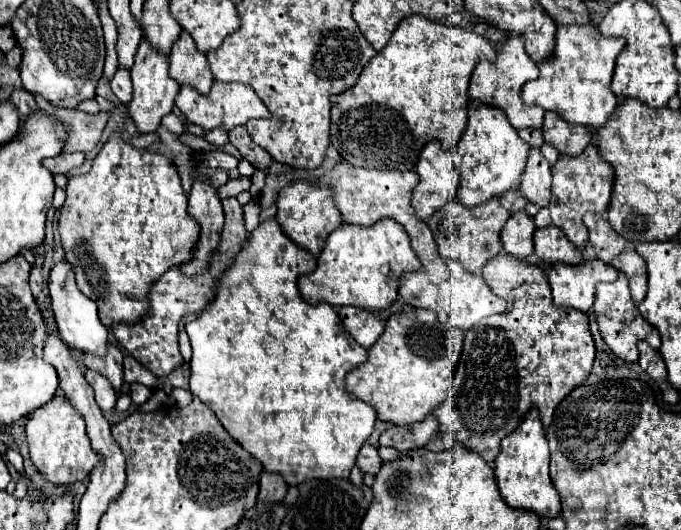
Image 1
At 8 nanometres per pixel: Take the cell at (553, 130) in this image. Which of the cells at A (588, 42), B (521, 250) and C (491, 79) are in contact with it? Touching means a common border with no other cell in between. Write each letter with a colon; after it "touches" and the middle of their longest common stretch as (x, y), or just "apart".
A: touches (570, 122)
B: apart
C: touches (543, 119)

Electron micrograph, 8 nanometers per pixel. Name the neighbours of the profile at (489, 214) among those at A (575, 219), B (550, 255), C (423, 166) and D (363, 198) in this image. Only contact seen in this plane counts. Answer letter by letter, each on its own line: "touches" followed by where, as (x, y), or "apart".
A: apart
B: apart
C: touches (439, 209)
D: touches (434, 239)

